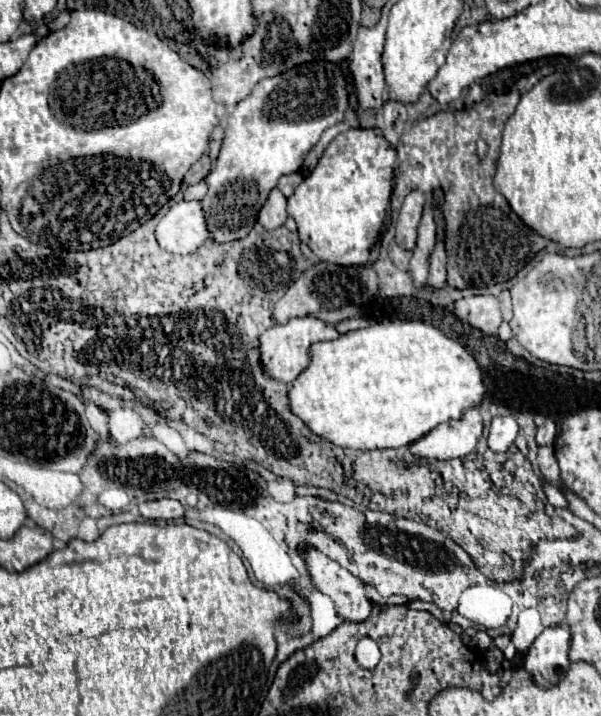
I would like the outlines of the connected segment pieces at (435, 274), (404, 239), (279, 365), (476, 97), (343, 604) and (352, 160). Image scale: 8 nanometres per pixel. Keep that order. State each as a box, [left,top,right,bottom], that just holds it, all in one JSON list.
[[428,242,446,288],[396,190,426,250],[260,318,338,382],[464,84,484,108],[298,546,374,622],[288,128,396,266]]

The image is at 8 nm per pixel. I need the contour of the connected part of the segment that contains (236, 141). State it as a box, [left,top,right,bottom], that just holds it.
[202,64,348,244]

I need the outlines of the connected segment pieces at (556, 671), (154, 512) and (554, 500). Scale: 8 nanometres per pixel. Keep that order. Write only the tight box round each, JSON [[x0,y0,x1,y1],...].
[[524,626,570,688],[140,498,186,520],[542,480,568,508]]

